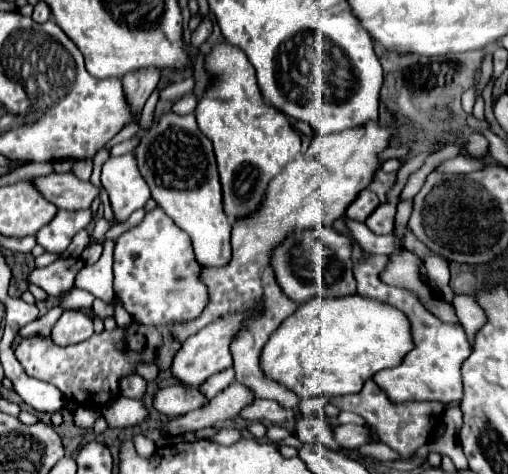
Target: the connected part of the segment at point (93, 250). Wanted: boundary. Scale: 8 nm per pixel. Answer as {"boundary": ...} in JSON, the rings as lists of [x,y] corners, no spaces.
{"boundary":[[[95,243],[83,251],[83,253],[81,254],[81,258],[85,262],[85,264],[92,265],[97,262],[97,260],[99,260],[102,252],[103,244]]]}

